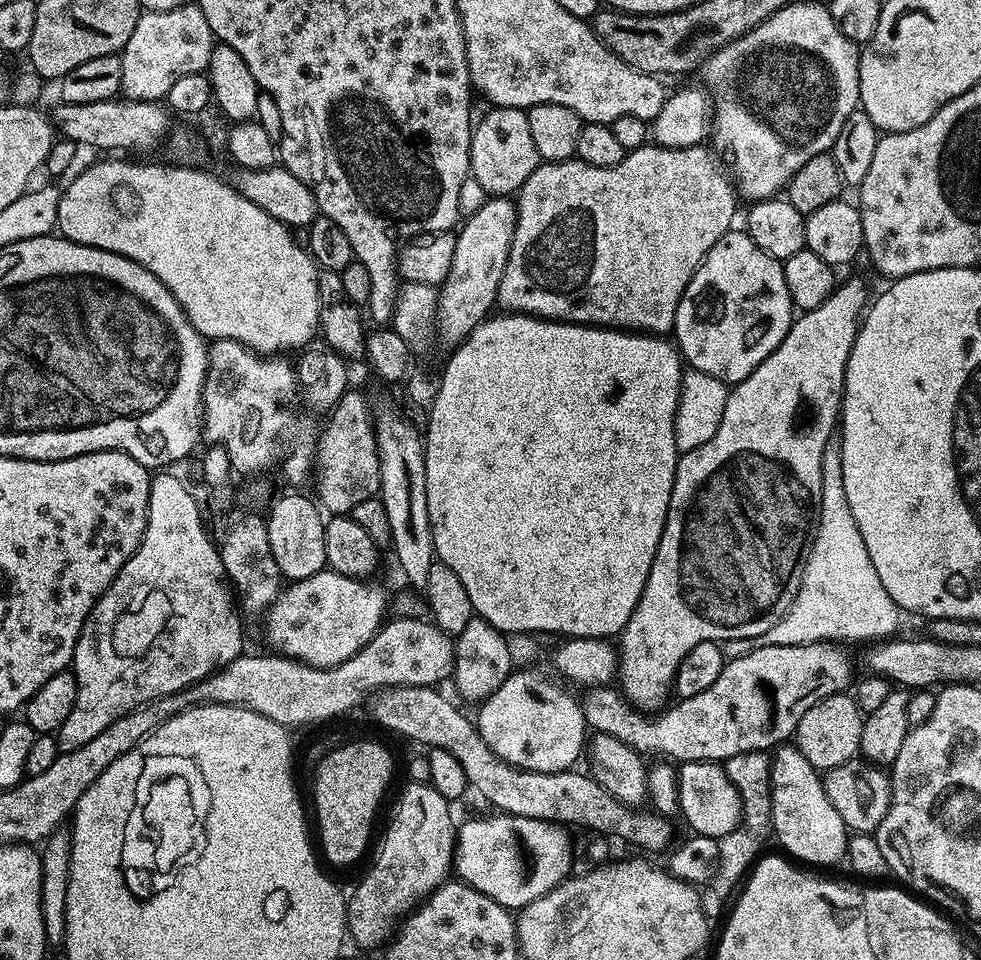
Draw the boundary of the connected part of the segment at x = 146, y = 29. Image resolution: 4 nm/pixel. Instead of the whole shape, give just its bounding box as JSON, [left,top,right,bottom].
[119,2,217,101]

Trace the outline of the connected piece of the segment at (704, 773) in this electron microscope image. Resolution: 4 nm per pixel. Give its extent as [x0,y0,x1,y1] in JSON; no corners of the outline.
[678,760,744,841]

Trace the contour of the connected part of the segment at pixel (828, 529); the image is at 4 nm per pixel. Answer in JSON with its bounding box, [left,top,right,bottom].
[722,442,902,661]

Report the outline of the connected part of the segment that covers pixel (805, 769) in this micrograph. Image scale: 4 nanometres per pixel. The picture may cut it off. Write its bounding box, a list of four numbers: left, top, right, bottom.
[770,742,850,864]

